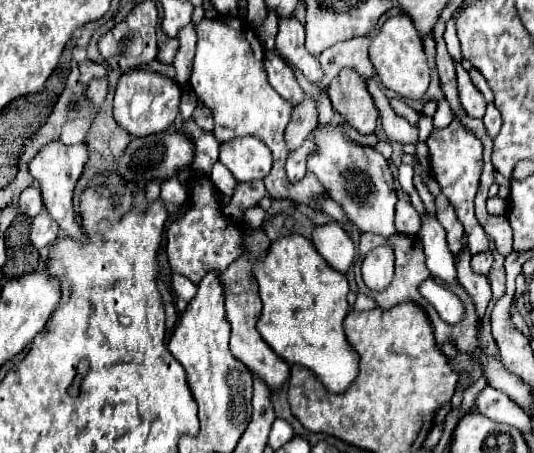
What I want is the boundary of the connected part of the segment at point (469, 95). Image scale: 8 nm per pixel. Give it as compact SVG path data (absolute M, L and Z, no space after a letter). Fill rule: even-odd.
M456 64L456 76L458 92L460 92L460 104L472 118L482 118L486 112L486 100L480 94L480 90L472 84L468 72L464 70L461 64Z

